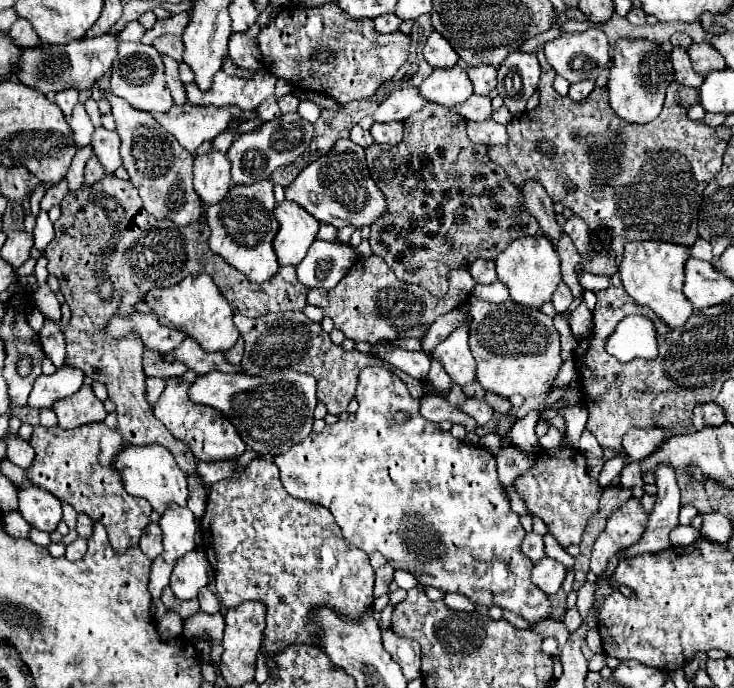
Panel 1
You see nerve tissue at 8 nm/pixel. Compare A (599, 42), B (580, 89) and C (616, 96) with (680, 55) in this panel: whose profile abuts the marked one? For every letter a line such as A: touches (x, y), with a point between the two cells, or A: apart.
A: apart
B: apart
C: touches (671, 64)

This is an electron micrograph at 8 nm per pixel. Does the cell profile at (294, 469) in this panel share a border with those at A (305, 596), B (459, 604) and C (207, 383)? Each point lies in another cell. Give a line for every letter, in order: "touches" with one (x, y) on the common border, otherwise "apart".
A: touches (318, 504)
B: touches (464, 597)
C: touches (294, 445)

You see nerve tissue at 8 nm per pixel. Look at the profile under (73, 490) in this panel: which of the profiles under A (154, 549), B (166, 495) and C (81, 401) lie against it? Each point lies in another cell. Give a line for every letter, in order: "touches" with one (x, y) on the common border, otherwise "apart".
A: touches (142, 534)
B: touches (123, 481)
C: touches (79, 425)

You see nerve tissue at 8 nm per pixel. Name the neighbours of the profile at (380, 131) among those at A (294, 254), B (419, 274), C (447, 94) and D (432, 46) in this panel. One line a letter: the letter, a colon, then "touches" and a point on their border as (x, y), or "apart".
A: apart
B: touches (393, 144)
C: apart
D: apart

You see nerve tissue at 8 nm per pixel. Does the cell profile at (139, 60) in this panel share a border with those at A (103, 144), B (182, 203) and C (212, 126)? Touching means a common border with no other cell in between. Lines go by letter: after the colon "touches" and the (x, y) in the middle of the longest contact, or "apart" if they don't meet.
A: apart
B: touches (128, 102)
C: touches (162, 111)

